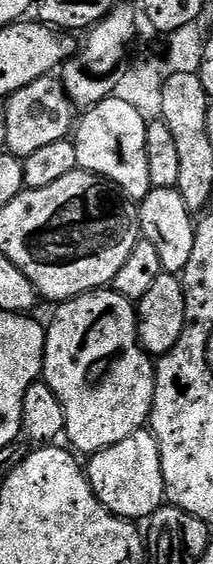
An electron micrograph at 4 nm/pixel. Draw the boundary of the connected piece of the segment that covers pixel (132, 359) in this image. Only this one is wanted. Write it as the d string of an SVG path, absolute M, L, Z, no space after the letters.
M112 288L80 294L56 307L53 323L45 335L43 380L53 389L65 413L64 437L78 455L92 456L119 440L132 439L141 425L150 421L155 396L155 362L137 337L134 303Z

